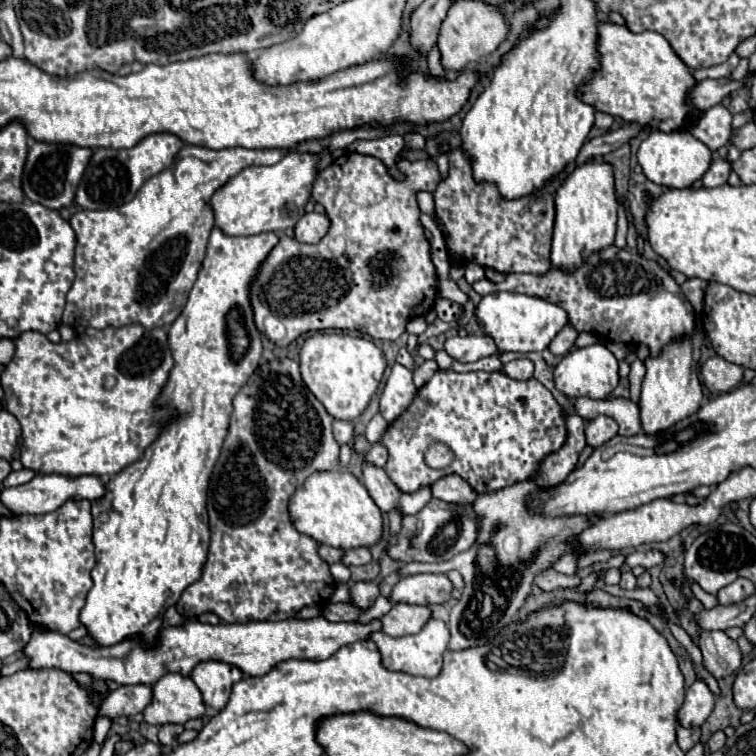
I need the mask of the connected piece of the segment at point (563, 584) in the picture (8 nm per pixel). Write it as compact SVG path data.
M545 571L545 575L537 575L537 583L543 591L555 591L555 589L571 589L575 585L579 585L579 575L563 575L553 571Z

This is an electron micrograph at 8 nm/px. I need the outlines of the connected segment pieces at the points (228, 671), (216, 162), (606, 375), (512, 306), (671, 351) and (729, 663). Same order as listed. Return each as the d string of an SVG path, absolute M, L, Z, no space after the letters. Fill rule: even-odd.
M201 661L193 673L191 679L199 687L203 701L213 711L223 711L229 703L229 691L231 685L243 679L243 673L229 663L221 661Z
M317 139L303 141L293 149L229 147L215 151L199 145L185 145L179 151L175 163L169 169L161 171L159 175L149 177L133 201L105 211L81 209L75 215L71 215L69 223L77 235L75 265L73 265L75 281L67 293L63 323L71 327L95 327L95 329L105 329L109 325L123 327L129 323L141 323L143 327L171 325L181 315L189 291L203 265L209 233L214 227L214 219L211 219L211 211L207 207L211 195L245 167L275 165L283 155L291 151L319 155L323 149L325 143Z
M589 345L569 351L561 359L561 363L553 371L553 381L557 391L561 391L569 399L577 397L591 397L591 399L607 399L607 395L617 387L617 359L605 345Z
M501 291L485 295L481 299L481 303L477 305L477 321L481 329L495 339L501 353L505 351L527 353L527 351L545 351L545 347L549 347L555 335L569 323L569 315L563 307L543 301L539 297Z
M695 329L695 335L691 339L671 343L657 359L651 359L651 357L645 359L647 373L641 385L639 415L641 415L641 427L647 435L655 435L659 431L673 427L677 421L687 419L701 407L703 389L697 379L699 347L701 347L701 335L699 335L699 329Z
M699 631L699 639L703 667L715 679L723 679L741 667L741 651L737 641L729 639L723 631Z

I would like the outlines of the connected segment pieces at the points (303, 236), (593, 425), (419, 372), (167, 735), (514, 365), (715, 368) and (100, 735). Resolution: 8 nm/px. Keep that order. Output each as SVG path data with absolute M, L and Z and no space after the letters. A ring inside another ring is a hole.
M305 213L295 225L297 241L301 243L319 243L329 231L329 217L325 213Z
M597 415L595 419L589 419L587 421L587 429L585 429L585 435L587 435L587 443L591 447L599 447L601 443L609 441L613 435L617 435L617 421L609 415Z
M425 361L423 365L419 365L419 367L413 371L413 381L415 381L415 385L417 385L417 387L423 387L423 385L433 377L433 373L435 373L437 369L439 369L439 367L437 367L435 361Z
M163 725L159 731L159 741L163 747L171 747L181 733L183 733L181 725Z
M517 359L517 361L511 361L511 363L503 365L503 373L509 375L511 379L527 381L527 379L531 377L531 361L529 361L529 359Z
M719 355L707 359L699 367L699 379L703 387L711 393L725 393L735 389L743 379L743 367L737 367Z
M99 715L99 717L97 717L97 721L95 721L95 733L93 733L95 743L103 745L105 737L107 737L107 733L109 733L109 729L111 729L111 723L113 723L113 721L111 721L109 717L105 717L105 715Z

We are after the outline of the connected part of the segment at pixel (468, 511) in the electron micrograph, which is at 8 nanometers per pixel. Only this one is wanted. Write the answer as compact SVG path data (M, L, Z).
M431 499L417 515L403 517L403 527L397 537L391 537L389 555L403 563L423 561L437 563L455 557L461 551L467 551L477 537L477 517L473 515L471 505L449 505L439 499Z

